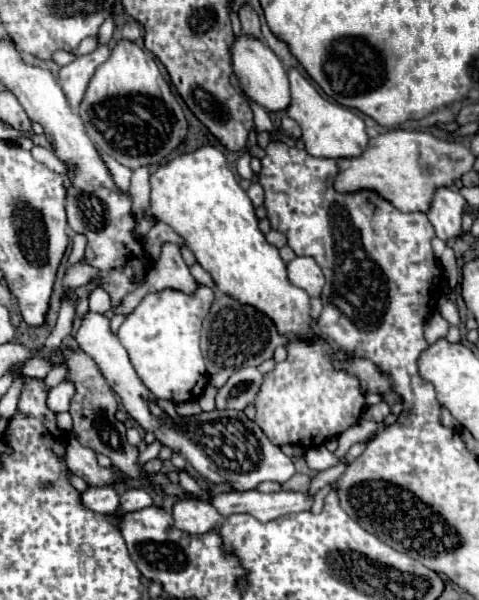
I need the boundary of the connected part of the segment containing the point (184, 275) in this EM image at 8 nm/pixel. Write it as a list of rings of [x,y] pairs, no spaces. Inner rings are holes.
[[[163,244],[161,256],[157,264],[151,268],[147,282],[141,288],[127,294],[123,298],[123,304],[119,308],[113,308],[113,314],[129,314],[147,294],[167,290],[167,288],[185,294],[195,294],[195,290],[199,288],[175,244]]]

